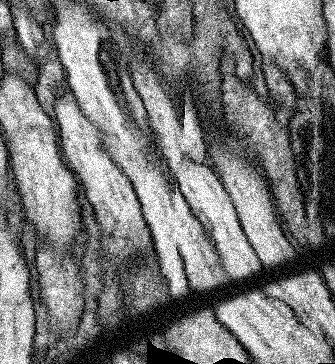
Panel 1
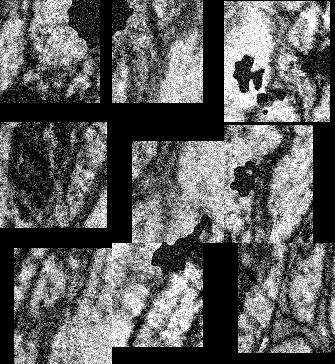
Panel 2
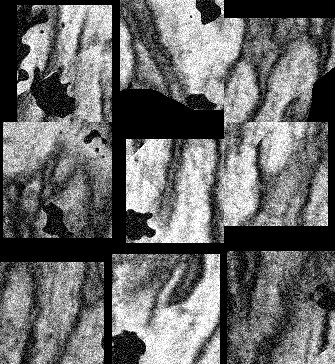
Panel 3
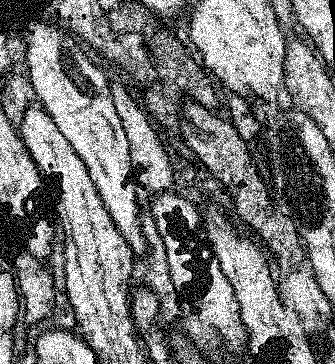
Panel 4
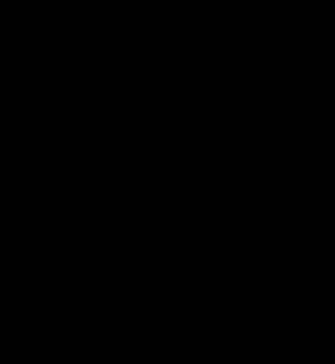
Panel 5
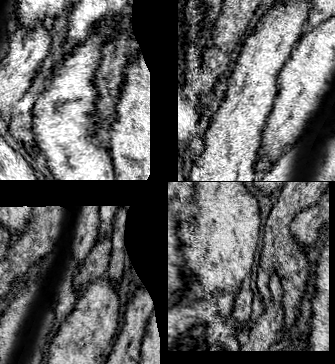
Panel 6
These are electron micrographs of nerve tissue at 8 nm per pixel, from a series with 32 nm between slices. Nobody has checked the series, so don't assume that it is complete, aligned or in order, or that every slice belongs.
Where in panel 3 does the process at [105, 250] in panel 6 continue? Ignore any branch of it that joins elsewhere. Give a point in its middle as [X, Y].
[297, 22]

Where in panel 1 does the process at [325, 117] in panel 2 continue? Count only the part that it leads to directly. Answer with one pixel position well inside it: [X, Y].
[32, 136]

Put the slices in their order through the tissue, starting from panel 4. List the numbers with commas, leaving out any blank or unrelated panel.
4, 3, 2, 1, 6

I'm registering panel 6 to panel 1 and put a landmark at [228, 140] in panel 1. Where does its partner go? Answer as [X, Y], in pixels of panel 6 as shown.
[282, 9]

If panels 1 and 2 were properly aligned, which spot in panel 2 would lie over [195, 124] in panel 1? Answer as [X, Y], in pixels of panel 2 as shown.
[181, 154]

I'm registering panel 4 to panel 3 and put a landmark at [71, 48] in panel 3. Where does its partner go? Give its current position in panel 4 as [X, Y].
[123, 223]

